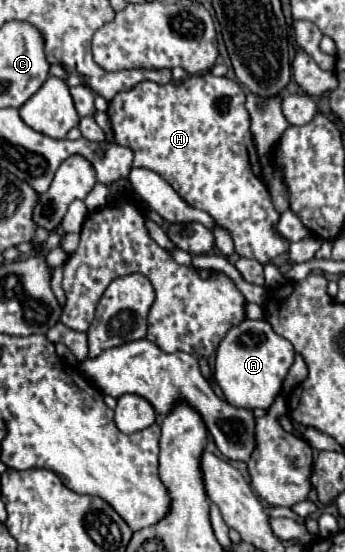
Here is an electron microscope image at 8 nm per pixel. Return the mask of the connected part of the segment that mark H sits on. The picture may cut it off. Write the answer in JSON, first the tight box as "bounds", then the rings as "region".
{"bounds":[107,73,289,263],"region":[[[213,73],[189,75],[183,79],[183,83],[167,85],[141,81],[137,87],[117,93],[109,101],[107,115],[115,131],[115,143],[133,149],[133,167],[145,167],[159,173],[191,207],[207,211],[221,227],[229,229],[235,241],[235,251],[241,257],[267,263],[287,251],[289,241],[277,237],[273,231],[279,213],[273,209],[269,191],[261,181],[261,169],[249,133],[245,93],[239,83],[227,77],[215,77]]]}

